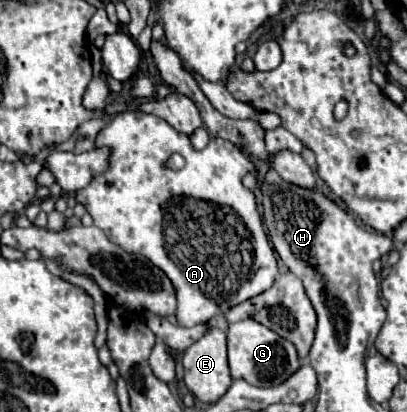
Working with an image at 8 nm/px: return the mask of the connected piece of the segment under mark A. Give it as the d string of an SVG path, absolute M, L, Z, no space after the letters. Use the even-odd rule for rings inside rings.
M135 110L135 112L121 112L121 114L117 114L117 116L97 134L97 138L95 138L95 148L103 148L103 146L109 148L109 168L107 168L105 172L93 176L93 180L91 180L85 188L81 188L81 190L77 192L77 202L81 202L81 204L85 206L85 210L93 216L95 226L101 228L113 244L121 246L121 248L123 248L125 252L129 252L129 254L141 254L141 256L145 256L151 264L155 264L159 270L163 270L163 272L169 276L169 280L173 282L173 288L175 288L175 292L177 292L177 314L175 314L175 316L177 316L177 322L179 322L181 326L197 326L197 324L203 324L203 322L211 320L213 316L223 314L223 312L227 312L229 308L233 308L233 306L237 306L237 304L241 304L241 302L245 302L245 300L249 300L249 298L253 298L253 296L257 296L257 294L261 294L261 292L265 292L265 290L269 290L269 288L273 286L273 280L275 280L275 276L277 276L275 252L273 252L273 248L271 248L271 244L269 244L269 240L267 240L265 230L263 230L263 222L261 222L261 216L259 216L259 212L257 212L255 194L243 186L245 174L249 174L251 170L255 170L255 164L251 162L251 158L249 158L241 148L237 148L237 146L235 146L233 142L229 142L229 140L211 138L209 144L207 144L203 150L195 150L195 148L191 146L191 142L189 142L189 136L177 132L177 130L175 130L171 124L167 124L163 118L153 118L151 114L141 114L141 112L137 112L137 110ZM175 152L181 154L181 156L185 158L185 168L181 168L181 170L177 170L177 172L175 172L175 170L167 170L167 168L163 166L163 162L167 160L167 156L171 156L171 154L175 154Z

